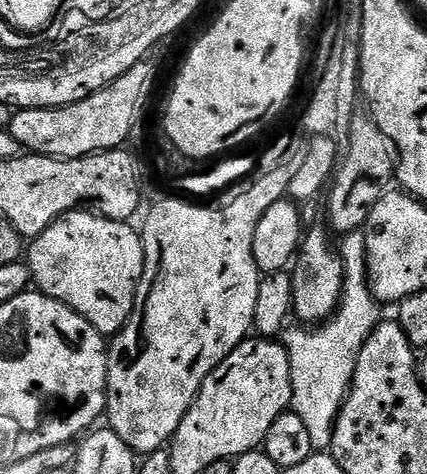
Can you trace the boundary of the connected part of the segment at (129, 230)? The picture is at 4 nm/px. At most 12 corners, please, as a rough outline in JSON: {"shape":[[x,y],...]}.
{"shape":[[89,211],[28,245],[37,292],[107,339],[128,323],[142,234]]}

